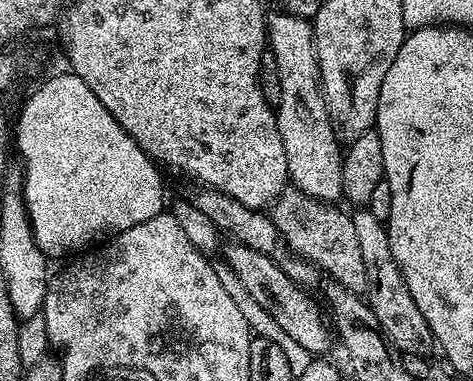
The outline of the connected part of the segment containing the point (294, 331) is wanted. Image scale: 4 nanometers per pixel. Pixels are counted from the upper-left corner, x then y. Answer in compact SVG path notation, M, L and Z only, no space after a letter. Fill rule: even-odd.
M228 243L224 249L224 259L232 268L236 281L248 292L250 300L254 301L260 308L270 313L277 327L290 337L308 355L324 355L330 347L331 330L327 329L315 301L301 286L292 281L291 277L278 266L253 247L237 243Z

